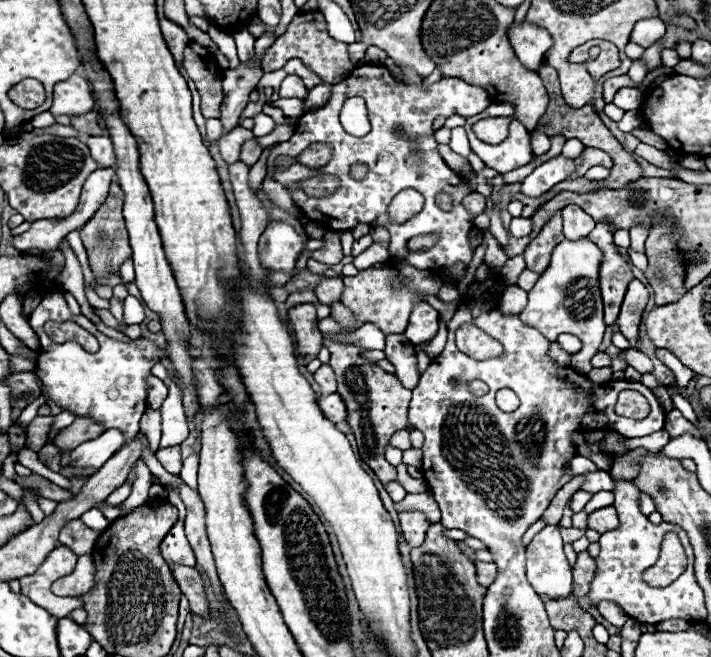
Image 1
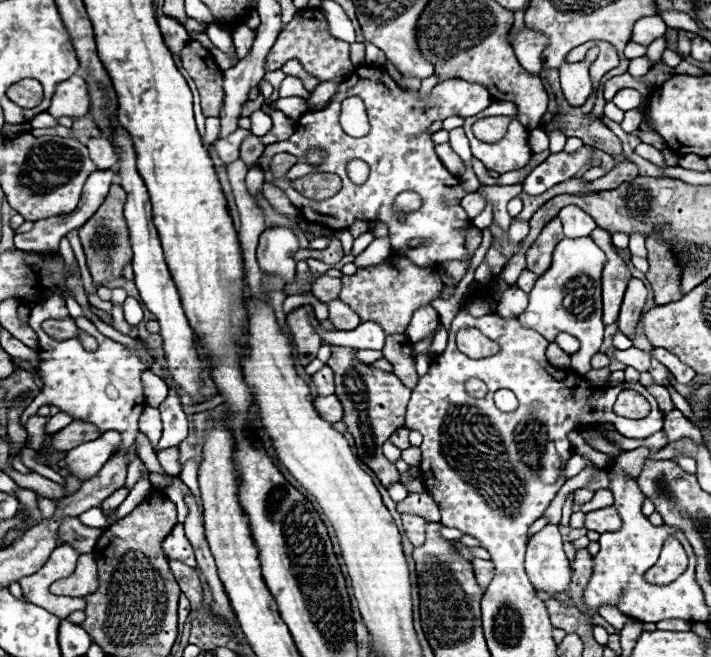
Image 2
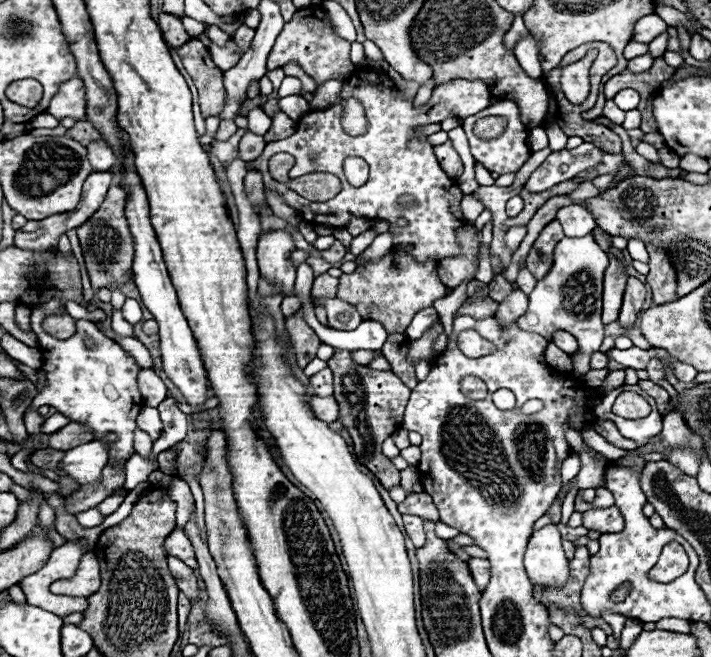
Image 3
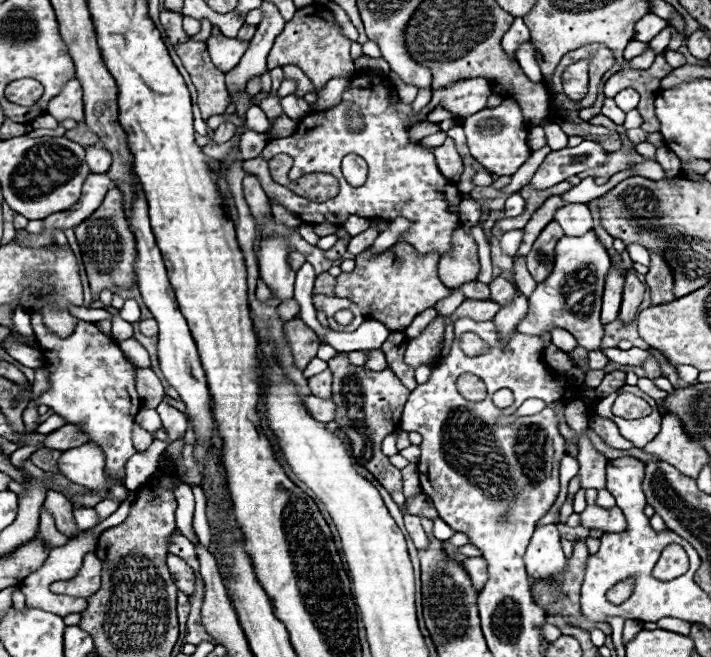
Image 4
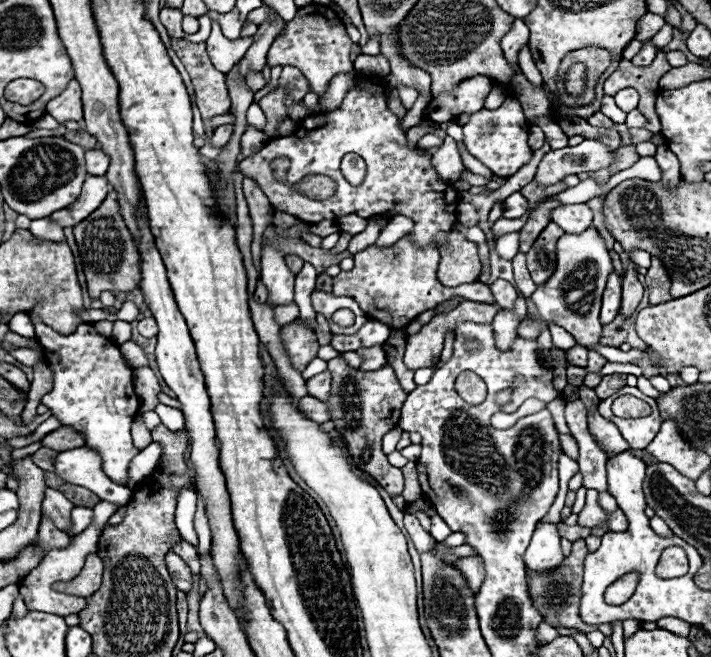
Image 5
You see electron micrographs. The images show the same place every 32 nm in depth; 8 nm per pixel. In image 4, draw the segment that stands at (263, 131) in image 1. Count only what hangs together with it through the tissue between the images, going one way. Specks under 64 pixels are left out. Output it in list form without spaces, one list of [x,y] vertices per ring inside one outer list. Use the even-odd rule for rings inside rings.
[[[250,106],[246,112],[246,126],[256,132],[264,132],[268,126],[268,120],[262,118],[262,110],[258,106]]]

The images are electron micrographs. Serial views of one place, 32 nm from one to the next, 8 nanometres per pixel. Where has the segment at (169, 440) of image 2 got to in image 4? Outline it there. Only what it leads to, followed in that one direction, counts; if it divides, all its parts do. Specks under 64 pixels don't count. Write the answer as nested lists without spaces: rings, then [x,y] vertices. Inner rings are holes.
[[[160,402],[158,408],[156,408],[156,412],[158,412],[160,418],[162,418],[162,426],[168,430],[170,440],[176,440],[176,438],[180,438],[180,436],[186,432],[188,422],[186,422],[184,412],[172,408],[172,406],[166,404],[166,402]],[[154,440],[146,452],[138,452],[136,456],[132,456],[132,460],[128,460],[126,482],[124,482],[124,486],[128,490],[136,490],[140,484],[144,484],[158,470],[160,452],[164,452],[166,446],[168,444],[162,440]]]

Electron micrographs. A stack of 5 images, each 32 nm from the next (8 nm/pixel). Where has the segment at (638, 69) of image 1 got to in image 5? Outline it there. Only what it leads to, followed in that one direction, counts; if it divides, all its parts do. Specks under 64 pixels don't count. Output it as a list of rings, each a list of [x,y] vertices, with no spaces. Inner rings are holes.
[[[644,40],[642,42],[642,50],[632,58],[632,62],[636,64],[636,66],[644,66],[644,64],[650,64],[654,58],[656,58],[656,46],[652,44],[652,40]]]

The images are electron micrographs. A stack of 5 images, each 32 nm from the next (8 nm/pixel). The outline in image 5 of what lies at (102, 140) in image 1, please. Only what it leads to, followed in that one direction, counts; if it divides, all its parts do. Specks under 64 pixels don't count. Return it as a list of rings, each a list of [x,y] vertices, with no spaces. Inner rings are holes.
[[[100,148],[86,152],[86,172],[90,176],[104,176],[108,170],[108,164],[110,164],[110,160],[104,152],[100,152]]]

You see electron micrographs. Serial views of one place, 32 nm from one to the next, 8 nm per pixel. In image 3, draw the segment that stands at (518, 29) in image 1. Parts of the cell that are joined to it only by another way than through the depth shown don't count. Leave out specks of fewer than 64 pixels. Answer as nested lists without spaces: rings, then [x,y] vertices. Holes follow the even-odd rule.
[[[532,36],[522,38],[514,48],[514,56],[518,58],[520,66],[524,68],[524,72],[530,78],[534,78],[534,80],[542,78],[542,68],[538,62],[538,40],[534,40]]]

